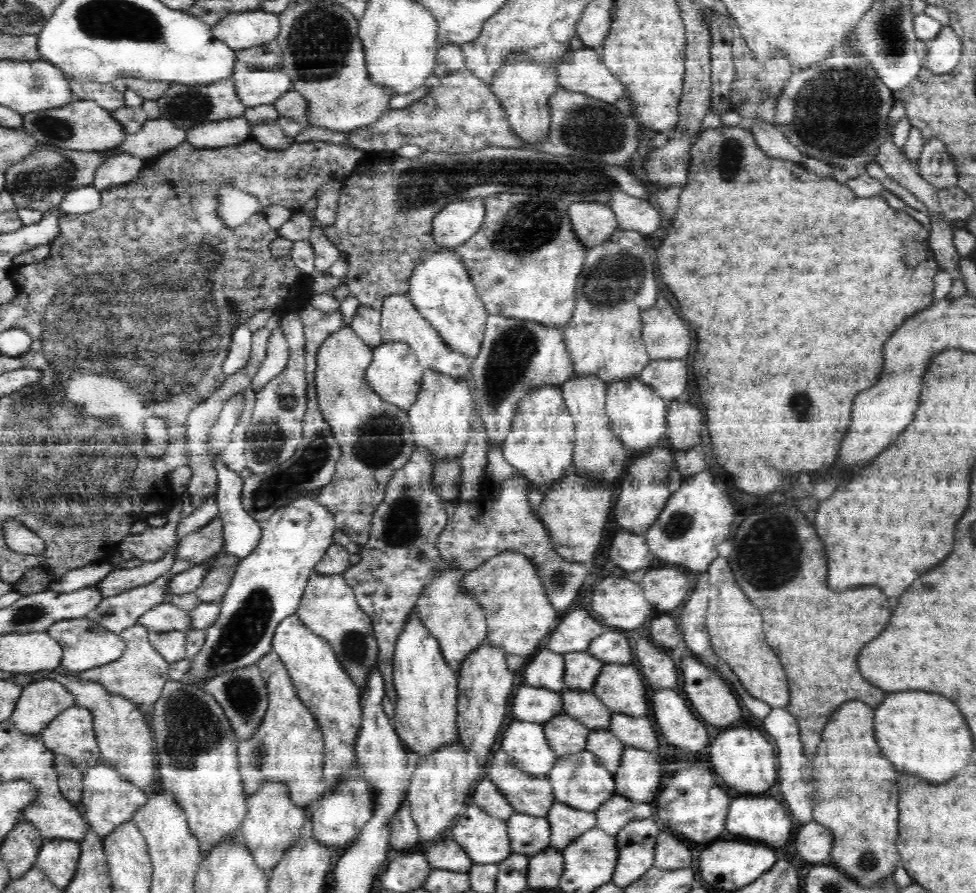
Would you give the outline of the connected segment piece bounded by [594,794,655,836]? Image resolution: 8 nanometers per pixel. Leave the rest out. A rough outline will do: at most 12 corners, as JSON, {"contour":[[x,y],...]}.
{"contour":[[614,794],[595,810],[597,826],[616,836],[654,814],[651,803]]}

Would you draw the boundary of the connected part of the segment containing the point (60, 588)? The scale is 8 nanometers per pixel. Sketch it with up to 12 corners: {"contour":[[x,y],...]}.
{"contour":[[103,561],[69,570],[47,588],[60,593],[95,586],[114,569]]}

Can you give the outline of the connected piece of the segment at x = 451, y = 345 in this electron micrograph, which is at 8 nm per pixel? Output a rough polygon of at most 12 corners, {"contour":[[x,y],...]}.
{"contour":[[436,249],[407,294],[449,349],[478,356],[489,314],[456,253]]}

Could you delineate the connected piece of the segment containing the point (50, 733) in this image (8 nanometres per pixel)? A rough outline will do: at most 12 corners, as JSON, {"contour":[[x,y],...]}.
{"contour":[[63,710],[39,735],[85,773],[103,762],[91,710]]}

